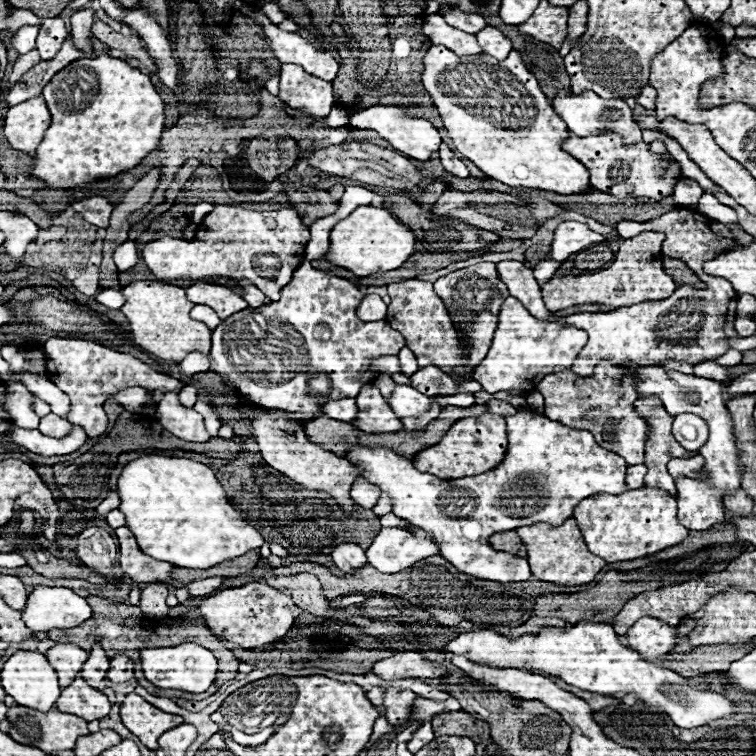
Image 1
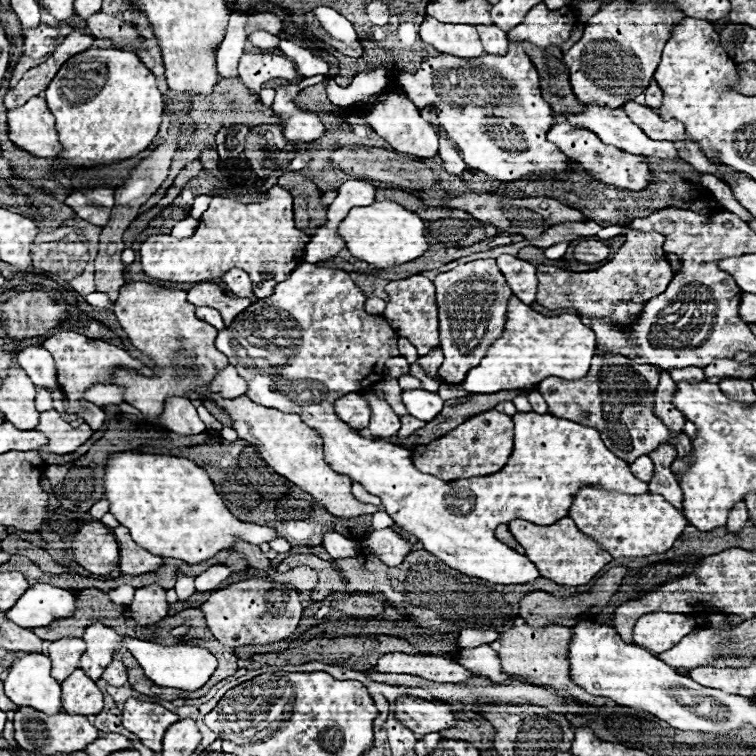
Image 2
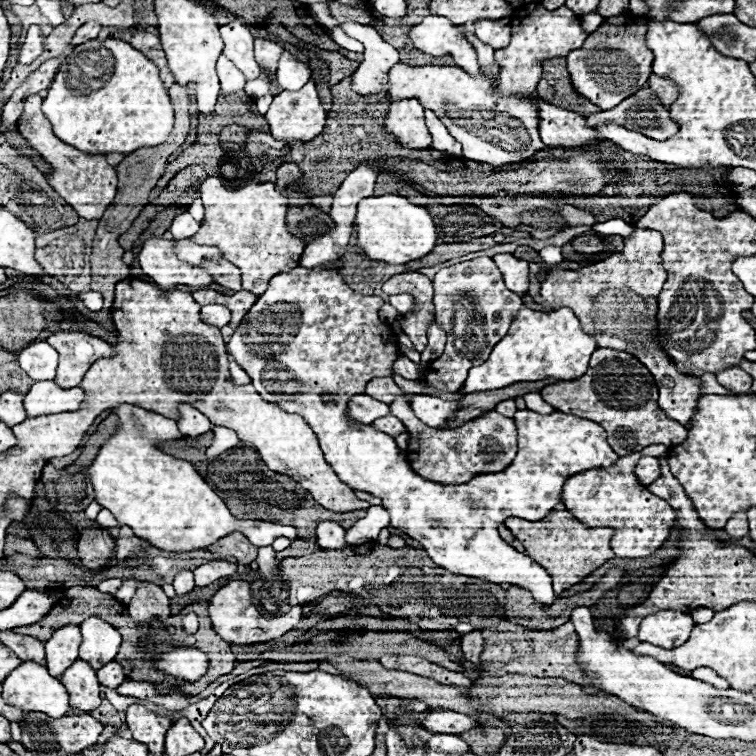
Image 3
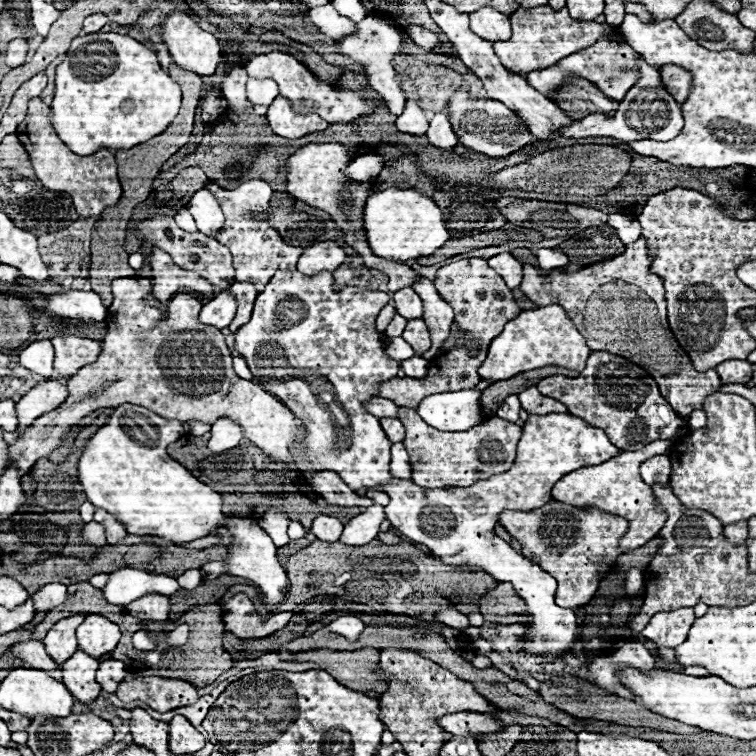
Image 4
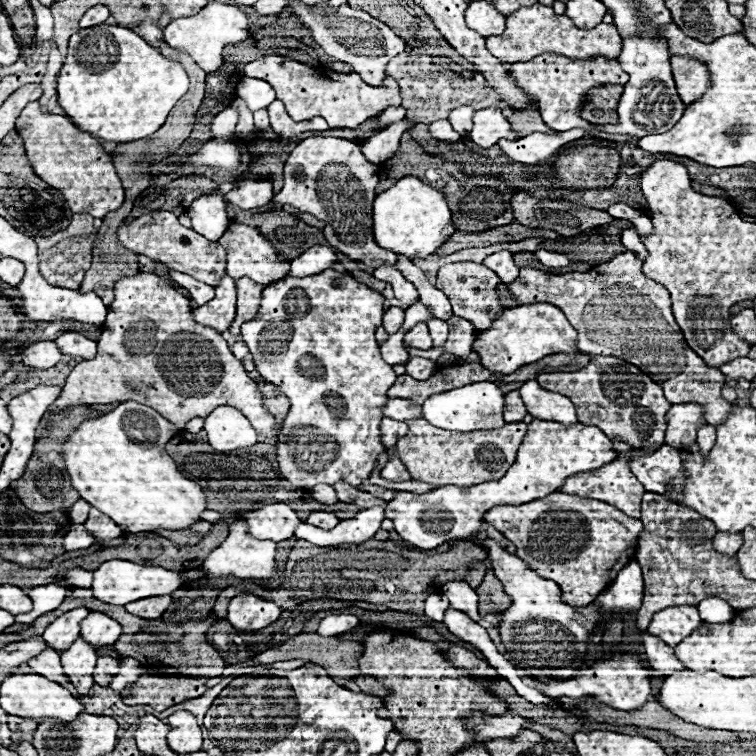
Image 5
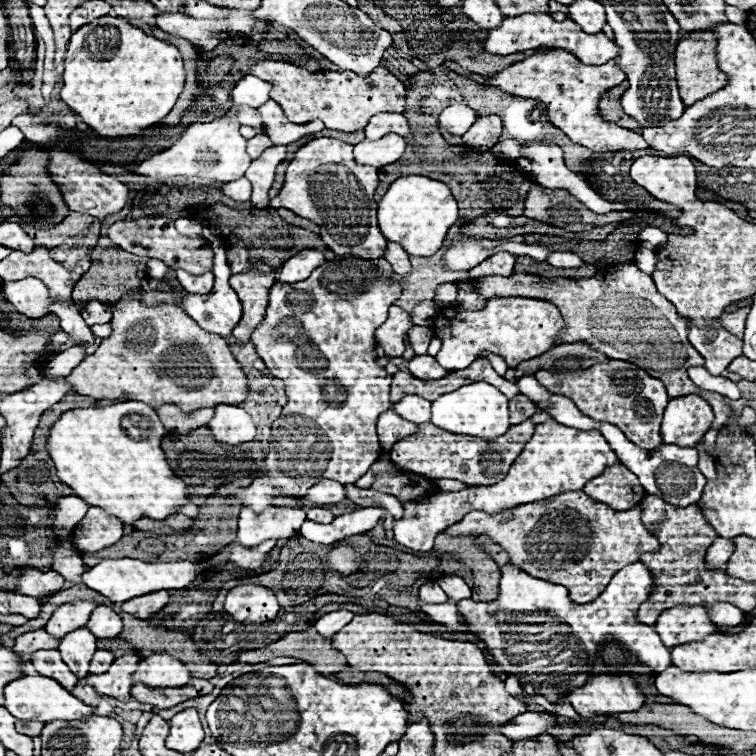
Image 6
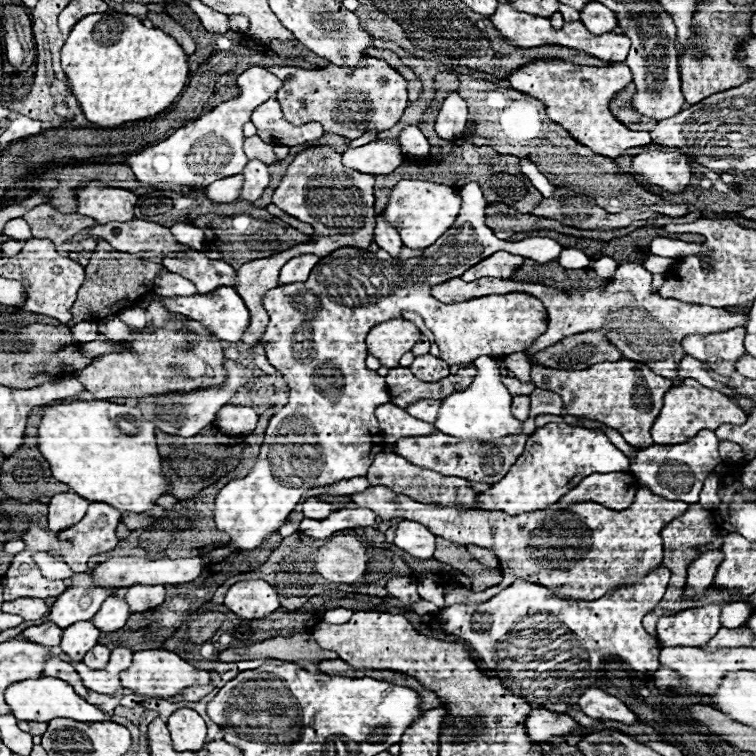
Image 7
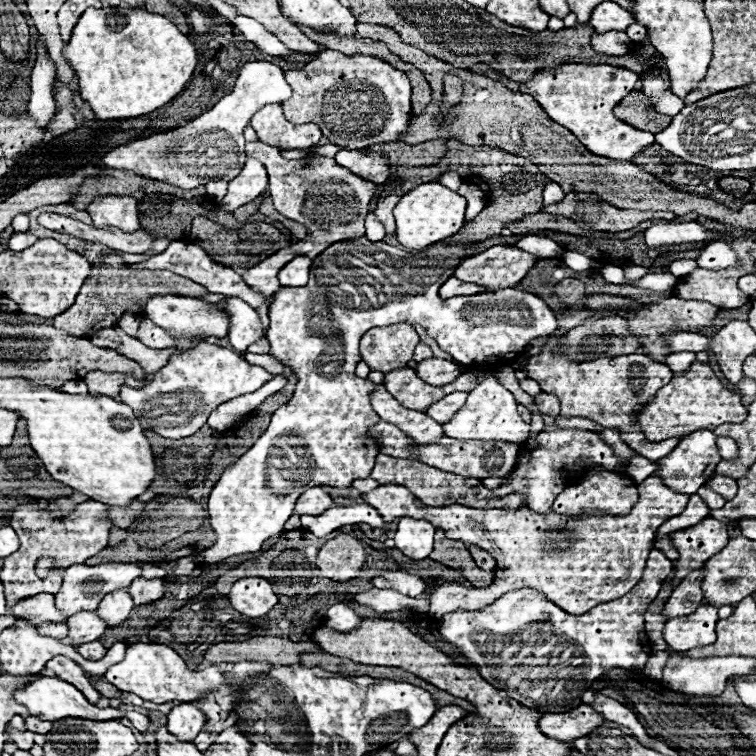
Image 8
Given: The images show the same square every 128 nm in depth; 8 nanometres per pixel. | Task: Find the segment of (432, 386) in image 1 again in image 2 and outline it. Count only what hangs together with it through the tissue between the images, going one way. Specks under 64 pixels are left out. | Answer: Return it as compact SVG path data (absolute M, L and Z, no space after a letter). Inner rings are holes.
M436 348L434 352L430 352L430 354L426 354L426 356L420 356L420 358L418 358L418 364L420 364L420 368L422 368L422 370L432 378L432 380L444 384L444 380L438 376L438 368L440 368L442 360L444 360L442 350Z

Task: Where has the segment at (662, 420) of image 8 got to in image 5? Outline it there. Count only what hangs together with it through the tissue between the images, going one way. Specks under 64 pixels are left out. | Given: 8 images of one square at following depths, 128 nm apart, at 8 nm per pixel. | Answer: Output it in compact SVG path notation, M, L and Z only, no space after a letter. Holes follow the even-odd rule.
M674 404L668 410L666 418L668 418L666 444L678 450L694 444L698 426L706 422L700 404Z

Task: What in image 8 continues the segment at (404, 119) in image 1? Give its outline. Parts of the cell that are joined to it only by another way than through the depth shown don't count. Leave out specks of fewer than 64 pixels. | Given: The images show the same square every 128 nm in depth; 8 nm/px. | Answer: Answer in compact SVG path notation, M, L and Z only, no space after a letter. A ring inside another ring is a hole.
M340 150L336 154L336 162L344 168L348 168L350 172L382 184L386 182L386 178L392 174L392 166L388 164L388 160L380 154L380 152L370 152L370 150Z

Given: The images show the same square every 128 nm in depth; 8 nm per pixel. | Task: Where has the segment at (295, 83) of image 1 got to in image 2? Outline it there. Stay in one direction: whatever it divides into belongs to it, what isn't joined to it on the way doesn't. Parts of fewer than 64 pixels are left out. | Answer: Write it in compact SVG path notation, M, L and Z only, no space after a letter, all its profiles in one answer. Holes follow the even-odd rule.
M310 76L310 78L302 78L298 84L286 84L280 86L276 90L276 98L274 98L274 112L278 118L282 118L286 122L284 126L284 136L288 140L302 140L302 142L312 142L318 140L324 134L324 126L320 122L318 115L312 112L304 112L300 108L294 106L294 96L312 84L320 84L324 80L324 76Z

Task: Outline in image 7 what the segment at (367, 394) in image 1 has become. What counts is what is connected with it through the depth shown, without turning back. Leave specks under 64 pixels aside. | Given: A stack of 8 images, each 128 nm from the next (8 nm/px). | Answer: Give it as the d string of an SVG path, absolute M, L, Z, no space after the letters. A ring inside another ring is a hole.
M382 404L376 408L376 418L380 422L382 434L390 434L394 438L406 436L428 436L434 432L434 426L410 416L406 410L394 404Z

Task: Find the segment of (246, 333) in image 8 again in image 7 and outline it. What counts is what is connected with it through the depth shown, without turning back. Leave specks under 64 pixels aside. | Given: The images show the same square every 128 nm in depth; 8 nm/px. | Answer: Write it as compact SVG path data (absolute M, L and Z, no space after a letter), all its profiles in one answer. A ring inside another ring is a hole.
M216 288L214 292L192 296L158 296L158 294L150 292L138 302L138 306L146 310L150 306L150 302L156 298L160 300L160 304L164 308L170 308L170 312L178 312L178 314L184 314L192 320L198 320L202 326L206 326L208 332L212 332L214 336L218 336L220 340L226 340L226 342L240 342L240 336L250 322L248 308L244 306L242 298L238 296L238 292L234 288Z

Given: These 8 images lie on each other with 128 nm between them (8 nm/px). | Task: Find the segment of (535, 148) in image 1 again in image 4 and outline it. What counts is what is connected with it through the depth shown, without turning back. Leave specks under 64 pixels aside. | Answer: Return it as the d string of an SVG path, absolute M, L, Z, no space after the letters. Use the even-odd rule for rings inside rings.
M550 6L536 8L520 8L510 16L512 22L512 38L506 42L494 42L494 50L500 56L502 64L510 68L510 72L518 72L526 76L532 70L548 68L558 60L576 54L588 46L592 46L600 36L610 36L612 26L596 24L596 22L580 22L570 18L568 10L552 10ZM366 16L364 20L356 24L356 28L358 28L358 34L336 40L336 48L340 50L340 54L350 56L364 66L364 70L368 72L370 86L384 96L384 102L390 108L390 112L400 116L404 110L404 92L396 80L396 70L390 66L392 54L398 52L398 30L392 26L392 22L384 18L376 18L376 16ZM456 90L446 108L448 108L448 120L454 128L454 134L458 136L458 142L464 148L480 152L484 156L506 158L516 150L522 150L534 138L526 128L526 124L516 116L516 112L506 108L502 102L488 98L470 98L466 90Z

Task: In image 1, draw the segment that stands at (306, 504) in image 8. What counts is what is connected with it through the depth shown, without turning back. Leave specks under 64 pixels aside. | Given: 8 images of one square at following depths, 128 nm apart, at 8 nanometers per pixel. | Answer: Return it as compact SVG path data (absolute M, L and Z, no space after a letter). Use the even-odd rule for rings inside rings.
M338 544L332 550L332 558L344 574L352 574L366 564L366 554L358 544Z

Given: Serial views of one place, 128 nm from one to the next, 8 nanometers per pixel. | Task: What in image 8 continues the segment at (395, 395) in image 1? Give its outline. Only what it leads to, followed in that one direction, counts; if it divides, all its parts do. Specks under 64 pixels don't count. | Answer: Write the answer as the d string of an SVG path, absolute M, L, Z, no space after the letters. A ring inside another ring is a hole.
M496 370L482 372L484 380L468 394L466 404L446 422L442 430L446 436L456 440L502 440L522 444L530 436L530 426L520 418L516 410L516 400L512 392L508 392L496 378Z

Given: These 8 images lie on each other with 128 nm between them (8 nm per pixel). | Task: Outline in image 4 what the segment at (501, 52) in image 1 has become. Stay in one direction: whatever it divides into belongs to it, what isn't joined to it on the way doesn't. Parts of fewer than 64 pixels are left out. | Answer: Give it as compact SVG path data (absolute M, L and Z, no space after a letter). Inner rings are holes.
M482 8L470 14L470 28L474 34L494 42L510 38L510 18L492 8Z

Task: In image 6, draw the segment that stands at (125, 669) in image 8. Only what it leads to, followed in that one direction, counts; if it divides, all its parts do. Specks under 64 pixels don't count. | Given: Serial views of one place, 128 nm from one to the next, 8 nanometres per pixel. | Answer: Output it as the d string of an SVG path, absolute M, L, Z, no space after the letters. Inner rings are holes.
M152 654L140 660L140 670L132 676L134 684L142 682L150 688L178 688L192 678L182 662L168 654Z

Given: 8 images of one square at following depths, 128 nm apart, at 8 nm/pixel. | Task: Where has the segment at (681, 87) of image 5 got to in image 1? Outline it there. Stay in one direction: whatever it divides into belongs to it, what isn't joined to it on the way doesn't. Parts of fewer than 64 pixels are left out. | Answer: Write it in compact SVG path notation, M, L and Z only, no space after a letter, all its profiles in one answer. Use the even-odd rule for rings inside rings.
M646 86L646 88L640 92L640 96L638 96L636 100L638 100L640 106L652 110L652 108L654 108L654 102L656 102L656 90L654 90L652 86Z

